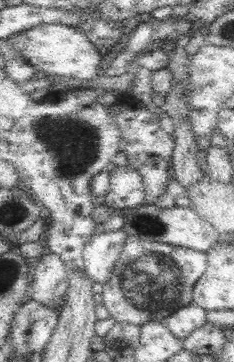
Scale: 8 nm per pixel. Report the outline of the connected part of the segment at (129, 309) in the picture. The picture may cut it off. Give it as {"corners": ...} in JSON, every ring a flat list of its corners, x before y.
{"corners":[[128,236,116,267,103,285,99,298,104,319,111,322,129,323,141,326,148,321,161,321,172,315,176,309,193,303,192,293,196,281,207,271,207,254,192,249,172,246,158,241,140,240,136,236]]}

